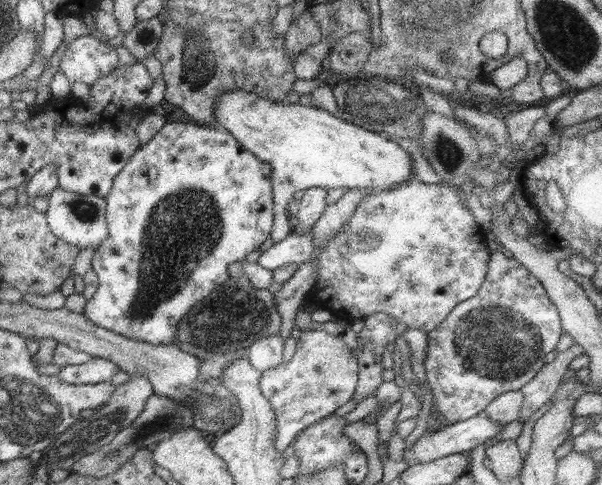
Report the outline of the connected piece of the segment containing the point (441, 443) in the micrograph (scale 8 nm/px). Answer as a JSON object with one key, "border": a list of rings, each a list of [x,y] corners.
{"border":[[[488,235],[492,241],[496,243],[496,250],[493,250],[489,256],[489,261],[487,264],[487,273],[484,277],[483,283],[477,291],[470,299],[464,300],[464,302],[458,303],[451,312],[448,313],[448,316],[437,325],[433,330],[429,330],[426,332],[427,336],[427,345],[424,359],[422,361],[424,366],[424,372],[427,378],[427,383],[429,384],[429,388],[431,389],[432,398],[435,401],[435,408],[438,411],[433,411],[429,413],[429,419],[427,421],[427,427],[425,427],[425,431],[423,434],[410,446],[406,446],[403,449],[402,461],[406,464],[417,464],[417,463],[427,463],[431,462],[435,459],[455,454],[461,453],[465,450],[470,450],[471,448],[482,444],[484,440],[489,438],[493,438],[497,433],[499,425],[497,423],[493,423],[493,421],[489,421],[489,417],[483,413],[484,408],[496,397],[500,394],[503,394],[508,391],[517,391],[521,389],[521,386],[524,386],[539,372],[539,369],[543,367],[543,357],[545,354],[549,354],[555,348],[555,344],[557,344],[557,339],[561,336],[562,328],[560,325],[560,319],[558,316],[558,311],[556,307],[551,303],[549,297],[547,297],[544,292],[543,286],[539,283],[539,280],[535,280],[534,277],[521,265],[519,262],[516,262],[514,259],[505,258],[503,256],[503,247],[495,241],[495,236]]]}

